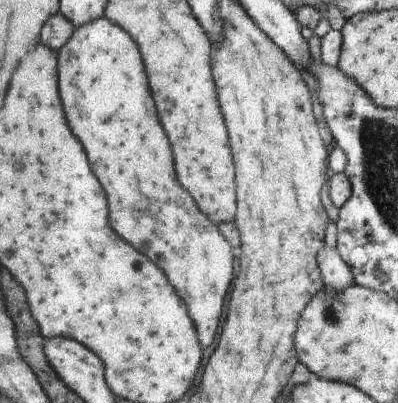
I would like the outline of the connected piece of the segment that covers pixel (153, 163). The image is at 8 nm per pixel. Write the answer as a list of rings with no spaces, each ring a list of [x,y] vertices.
[[[104,16],[77,28],[71,41],[59,53],[60,87],[68,119],[72,119],[72,129],[76,135],[80,135],[84,147],[88,147],[96,175],[100,175],[100,181],[104,187],[108,187],[112,225],[128,243],[135,248],[140,247],[140,251],[144,251],[166,273],[171,286],[192,313],[190,317],[204,349],[210,347],[218,333],[222,307],[226,307],[224,297],[229,293],[230,285],[233,285],[230,283],[234,275],[232,247],[222,237],[218,227],[204,213],[200,213],[190,193],[176,179],[172,149],[160,125],[160,115],[138,43],[129,31]]]

